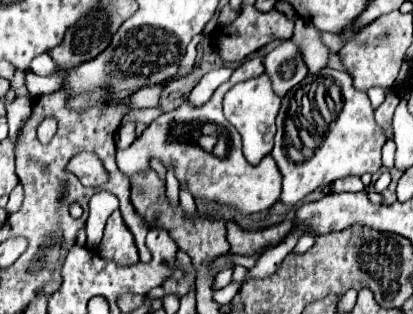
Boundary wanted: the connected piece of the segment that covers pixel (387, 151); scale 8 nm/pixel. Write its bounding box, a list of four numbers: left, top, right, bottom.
[382,140,396,168]

